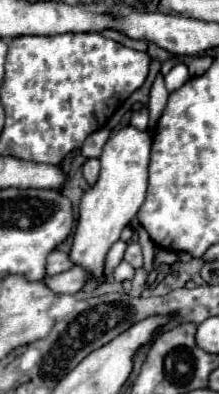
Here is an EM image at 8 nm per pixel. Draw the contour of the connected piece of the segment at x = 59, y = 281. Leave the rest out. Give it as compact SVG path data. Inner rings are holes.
M74 265L72 269L68 269L68 271L60 273L60 275L46 277L44 283L46 283L54 293L62 295L62 293L78 293L78 291L86 285L86 281L90 281L90 279L94 279L94 275L86 273L84 267L80 267L80 265Z

